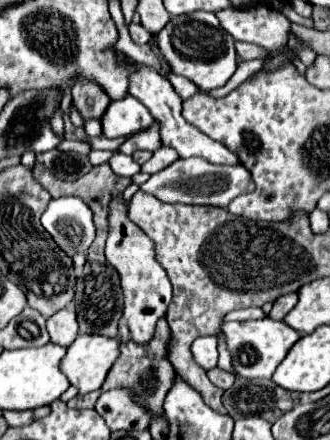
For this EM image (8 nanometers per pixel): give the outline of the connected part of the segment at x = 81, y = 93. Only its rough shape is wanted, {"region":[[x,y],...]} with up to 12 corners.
{"region":[[83,80],[73,86],[73,104],[83,122],[101,120],[111,102]]}

